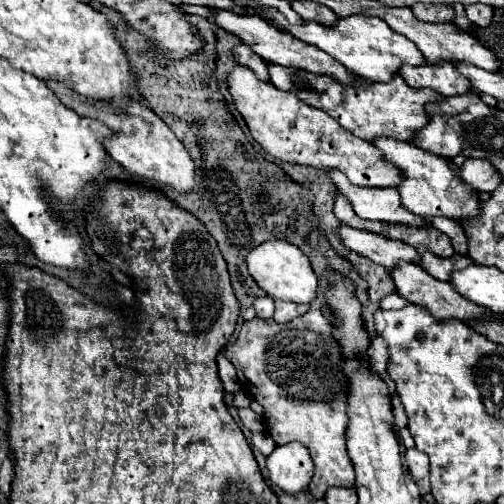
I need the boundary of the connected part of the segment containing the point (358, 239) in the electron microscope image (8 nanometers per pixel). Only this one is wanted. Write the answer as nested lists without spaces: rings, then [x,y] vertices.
[[[341,224],[339,236],[349,250],[353,250],[385,268],[393,268],[399,260],[407,260],[407,262],[419,260],[419,252],[413,250],[409,244],[399,242],[399,240],[389,240],[375,232],[365,232],[365,230],[357,230],[357,228],[349,228],[349,226]]]

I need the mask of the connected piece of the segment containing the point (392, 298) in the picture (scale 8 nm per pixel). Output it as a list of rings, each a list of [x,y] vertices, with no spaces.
[[[389,294],[385,296],[385,300],[381,300],[381,308],[383,310],[395,310],[395,308],[403,308],[407,302],[403,298],[399,298],[399,294]]]

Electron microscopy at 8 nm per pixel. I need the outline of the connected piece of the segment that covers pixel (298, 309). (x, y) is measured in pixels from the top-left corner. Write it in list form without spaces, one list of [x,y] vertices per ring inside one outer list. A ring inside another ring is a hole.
[[[275,300],[275,320],[285,324],[301,314],[305,314],[309,310],[307,304],[295,304],[295,302],[283,302],[283,300]]]

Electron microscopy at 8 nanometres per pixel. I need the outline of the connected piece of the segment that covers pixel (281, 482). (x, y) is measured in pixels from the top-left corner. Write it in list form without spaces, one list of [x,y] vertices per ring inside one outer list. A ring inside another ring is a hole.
[[[299,442],[277,446],[267,456],[267,470],[273,484],[289,494],[297,494],[307,488],[313,476],[313,460]]]

